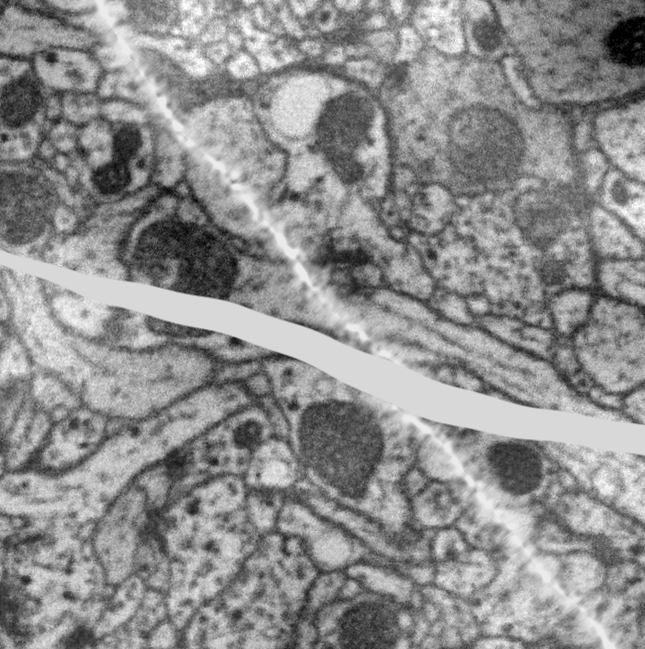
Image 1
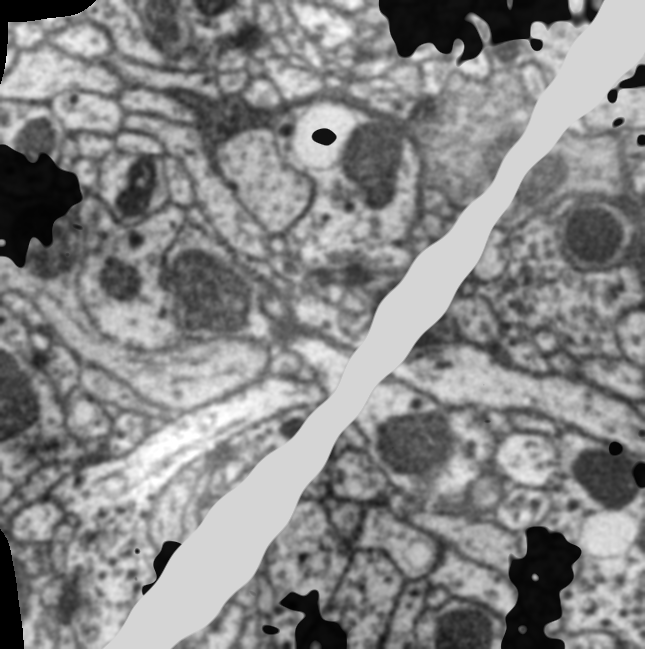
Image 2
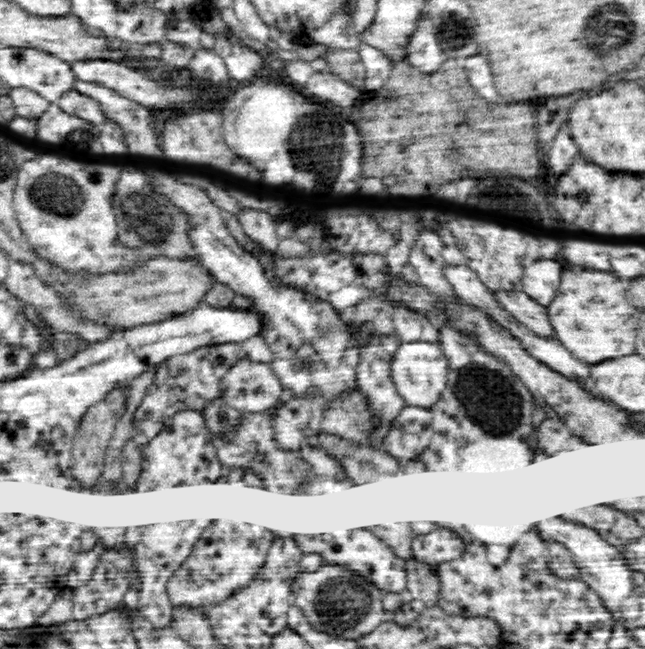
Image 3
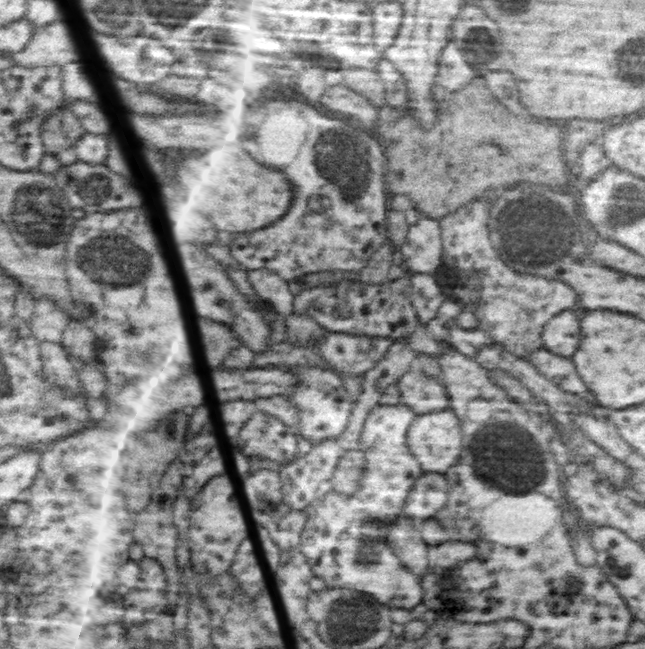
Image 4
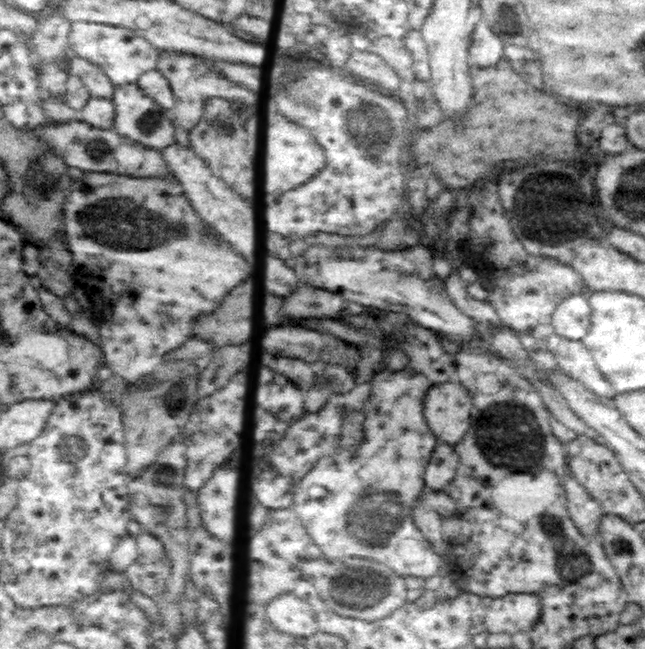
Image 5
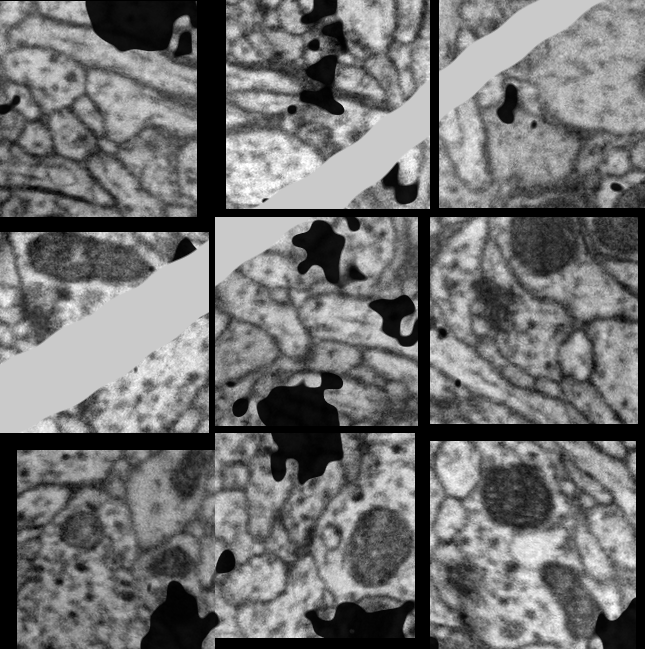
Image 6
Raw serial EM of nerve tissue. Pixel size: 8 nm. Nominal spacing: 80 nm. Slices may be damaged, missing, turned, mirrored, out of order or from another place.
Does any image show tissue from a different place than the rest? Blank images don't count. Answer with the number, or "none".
none

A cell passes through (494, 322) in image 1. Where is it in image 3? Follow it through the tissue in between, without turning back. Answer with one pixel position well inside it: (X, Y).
(528, 312)

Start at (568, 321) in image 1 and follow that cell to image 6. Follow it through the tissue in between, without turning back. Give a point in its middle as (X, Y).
(576, 358)

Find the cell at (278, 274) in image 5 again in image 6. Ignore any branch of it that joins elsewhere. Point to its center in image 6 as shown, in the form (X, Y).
(247, 302)

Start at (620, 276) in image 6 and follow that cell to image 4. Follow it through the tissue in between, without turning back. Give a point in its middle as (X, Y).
(609, 253)

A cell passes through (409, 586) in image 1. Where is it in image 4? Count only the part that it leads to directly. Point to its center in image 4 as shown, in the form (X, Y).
(344, 544)

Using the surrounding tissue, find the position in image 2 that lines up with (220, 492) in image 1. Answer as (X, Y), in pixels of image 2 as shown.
(306, 509)

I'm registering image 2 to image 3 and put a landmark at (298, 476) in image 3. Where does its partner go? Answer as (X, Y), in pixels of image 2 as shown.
(418, 557)

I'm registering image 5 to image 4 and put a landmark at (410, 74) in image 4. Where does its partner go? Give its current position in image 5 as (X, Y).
(438, 43)

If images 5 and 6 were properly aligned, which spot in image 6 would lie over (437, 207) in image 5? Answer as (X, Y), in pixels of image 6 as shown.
(438, 246)

